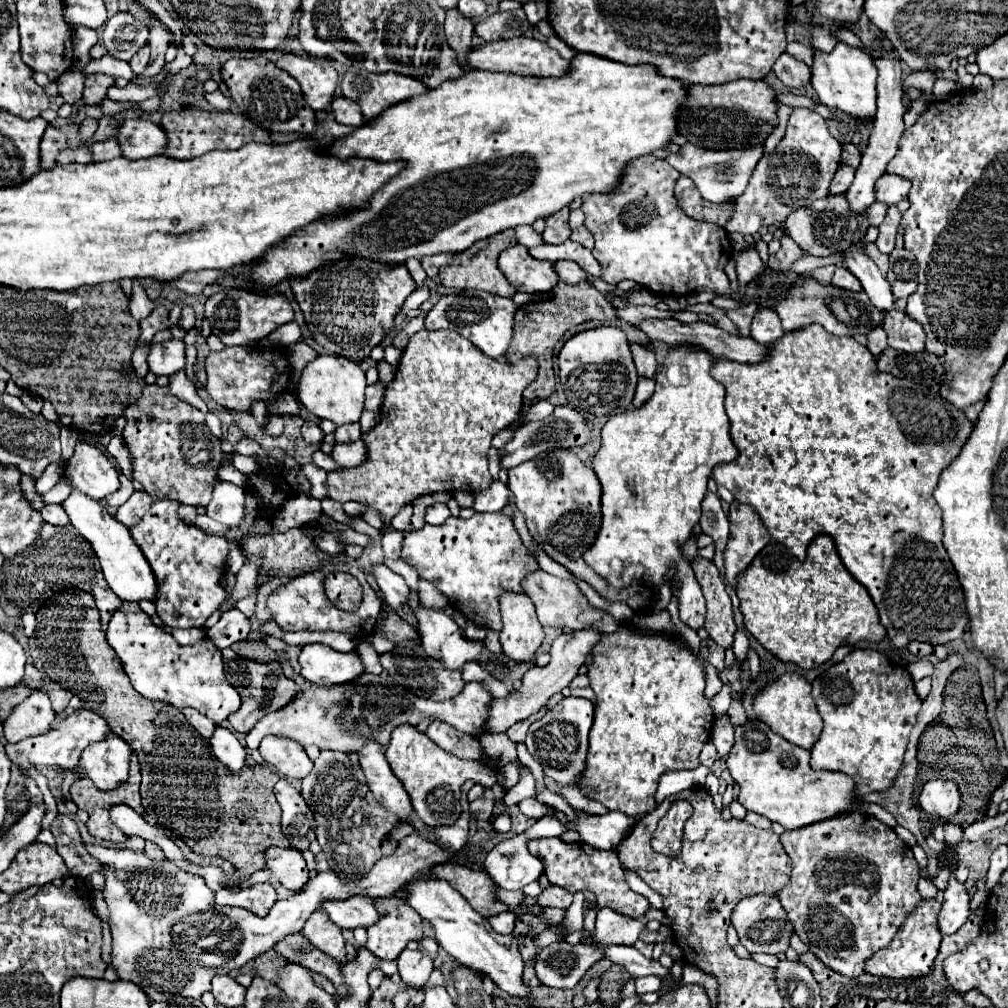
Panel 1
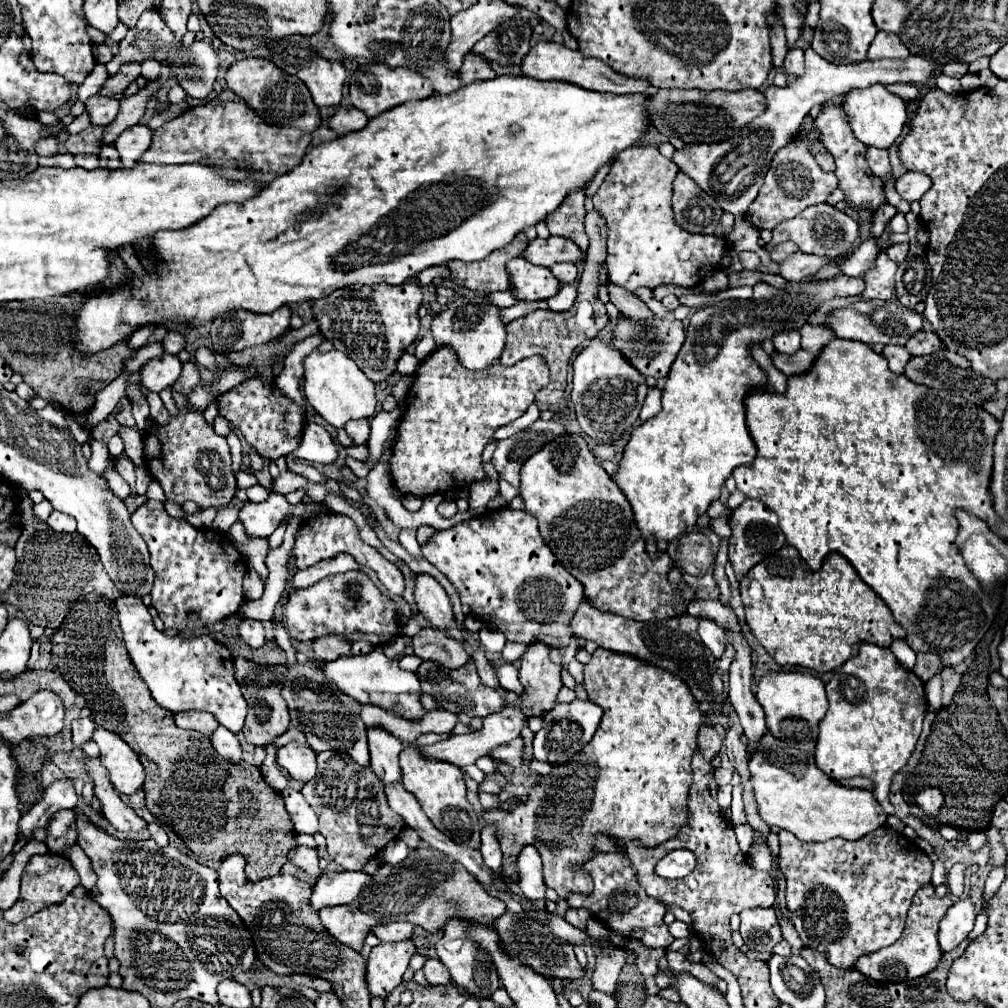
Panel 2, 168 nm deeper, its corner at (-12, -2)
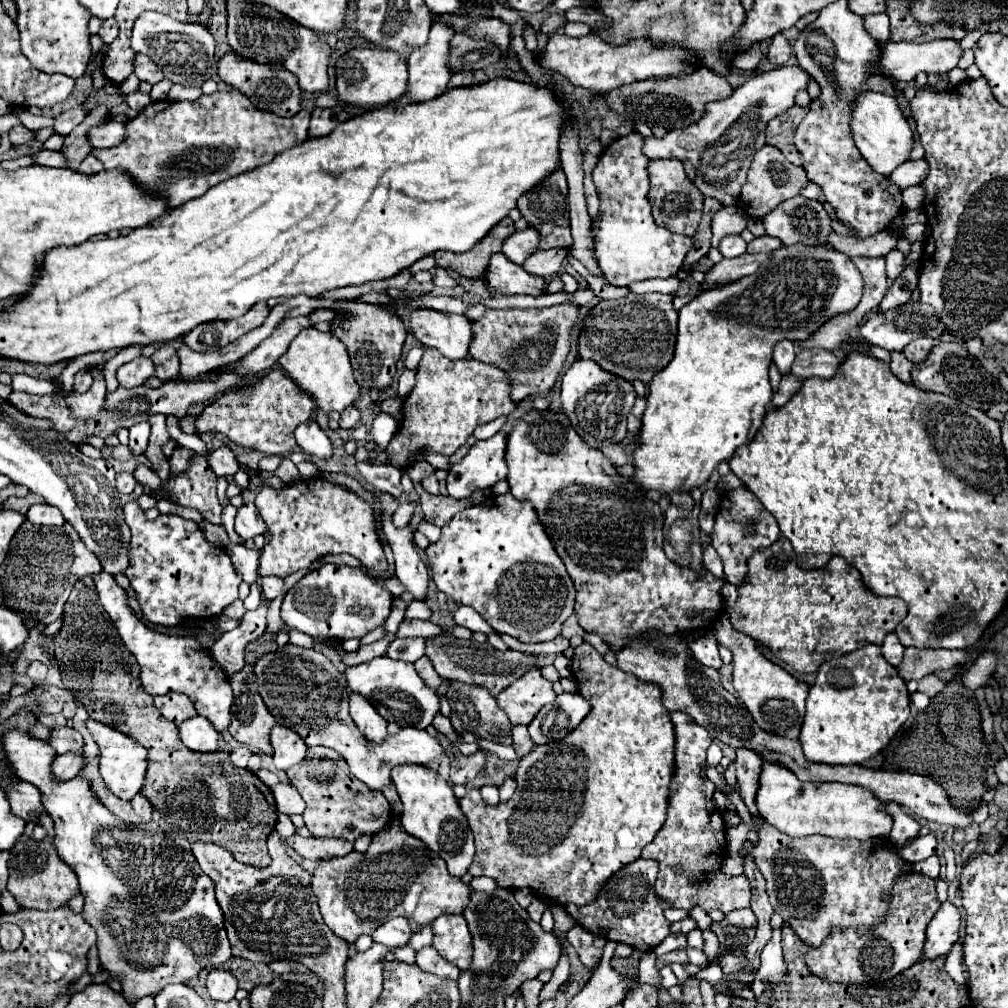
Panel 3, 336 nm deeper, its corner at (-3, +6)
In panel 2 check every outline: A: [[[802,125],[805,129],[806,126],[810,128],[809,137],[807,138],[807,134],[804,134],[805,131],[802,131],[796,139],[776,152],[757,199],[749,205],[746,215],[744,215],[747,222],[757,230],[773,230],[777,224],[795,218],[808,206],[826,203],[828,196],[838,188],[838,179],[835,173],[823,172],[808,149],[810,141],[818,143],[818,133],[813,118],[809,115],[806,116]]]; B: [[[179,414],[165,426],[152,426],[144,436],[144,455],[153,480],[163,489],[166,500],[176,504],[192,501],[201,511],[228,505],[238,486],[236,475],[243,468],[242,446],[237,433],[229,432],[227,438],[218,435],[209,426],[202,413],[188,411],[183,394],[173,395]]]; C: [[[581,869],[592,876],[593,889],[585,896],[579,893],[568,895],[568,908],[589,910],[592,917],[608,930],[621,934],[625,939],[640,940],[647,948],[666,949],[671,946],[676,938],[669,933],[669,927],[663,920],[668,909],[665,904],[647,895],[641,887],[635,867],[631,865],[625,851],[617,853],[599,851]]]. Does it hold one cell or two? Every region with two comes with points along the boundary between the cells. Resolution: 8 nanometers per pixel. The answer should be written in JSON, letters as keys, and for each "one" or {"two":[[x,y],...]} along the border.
{"A":"one","B":{"two":[[225,438],[230,451],[230,466],[235,476]]},"C":"one"}

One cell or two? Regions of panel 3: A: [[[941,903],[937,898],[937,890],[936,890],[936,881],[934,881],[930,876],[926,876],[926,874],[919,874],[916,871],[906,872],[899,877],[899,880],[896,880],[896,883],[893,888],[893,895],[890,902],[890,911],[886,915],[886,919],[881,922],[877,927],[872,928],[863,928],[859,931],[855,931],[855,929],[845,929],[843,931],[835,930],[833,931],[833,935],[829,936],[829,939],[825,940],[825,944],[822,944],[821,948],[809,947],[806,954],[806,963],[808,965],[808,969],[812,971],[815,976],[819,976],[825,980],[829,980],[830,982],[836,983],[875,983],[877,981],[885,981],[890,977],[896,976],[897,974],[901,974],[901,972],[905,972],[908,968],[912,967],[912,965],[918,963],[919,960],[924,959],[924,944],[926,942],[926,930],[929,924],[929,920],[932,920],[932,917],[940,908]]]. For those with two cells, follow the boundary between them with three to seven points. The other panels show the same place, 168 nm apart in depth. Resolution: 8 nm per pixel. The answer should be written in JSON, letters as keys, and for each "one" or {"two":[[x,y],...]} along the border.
{"A":"one"}

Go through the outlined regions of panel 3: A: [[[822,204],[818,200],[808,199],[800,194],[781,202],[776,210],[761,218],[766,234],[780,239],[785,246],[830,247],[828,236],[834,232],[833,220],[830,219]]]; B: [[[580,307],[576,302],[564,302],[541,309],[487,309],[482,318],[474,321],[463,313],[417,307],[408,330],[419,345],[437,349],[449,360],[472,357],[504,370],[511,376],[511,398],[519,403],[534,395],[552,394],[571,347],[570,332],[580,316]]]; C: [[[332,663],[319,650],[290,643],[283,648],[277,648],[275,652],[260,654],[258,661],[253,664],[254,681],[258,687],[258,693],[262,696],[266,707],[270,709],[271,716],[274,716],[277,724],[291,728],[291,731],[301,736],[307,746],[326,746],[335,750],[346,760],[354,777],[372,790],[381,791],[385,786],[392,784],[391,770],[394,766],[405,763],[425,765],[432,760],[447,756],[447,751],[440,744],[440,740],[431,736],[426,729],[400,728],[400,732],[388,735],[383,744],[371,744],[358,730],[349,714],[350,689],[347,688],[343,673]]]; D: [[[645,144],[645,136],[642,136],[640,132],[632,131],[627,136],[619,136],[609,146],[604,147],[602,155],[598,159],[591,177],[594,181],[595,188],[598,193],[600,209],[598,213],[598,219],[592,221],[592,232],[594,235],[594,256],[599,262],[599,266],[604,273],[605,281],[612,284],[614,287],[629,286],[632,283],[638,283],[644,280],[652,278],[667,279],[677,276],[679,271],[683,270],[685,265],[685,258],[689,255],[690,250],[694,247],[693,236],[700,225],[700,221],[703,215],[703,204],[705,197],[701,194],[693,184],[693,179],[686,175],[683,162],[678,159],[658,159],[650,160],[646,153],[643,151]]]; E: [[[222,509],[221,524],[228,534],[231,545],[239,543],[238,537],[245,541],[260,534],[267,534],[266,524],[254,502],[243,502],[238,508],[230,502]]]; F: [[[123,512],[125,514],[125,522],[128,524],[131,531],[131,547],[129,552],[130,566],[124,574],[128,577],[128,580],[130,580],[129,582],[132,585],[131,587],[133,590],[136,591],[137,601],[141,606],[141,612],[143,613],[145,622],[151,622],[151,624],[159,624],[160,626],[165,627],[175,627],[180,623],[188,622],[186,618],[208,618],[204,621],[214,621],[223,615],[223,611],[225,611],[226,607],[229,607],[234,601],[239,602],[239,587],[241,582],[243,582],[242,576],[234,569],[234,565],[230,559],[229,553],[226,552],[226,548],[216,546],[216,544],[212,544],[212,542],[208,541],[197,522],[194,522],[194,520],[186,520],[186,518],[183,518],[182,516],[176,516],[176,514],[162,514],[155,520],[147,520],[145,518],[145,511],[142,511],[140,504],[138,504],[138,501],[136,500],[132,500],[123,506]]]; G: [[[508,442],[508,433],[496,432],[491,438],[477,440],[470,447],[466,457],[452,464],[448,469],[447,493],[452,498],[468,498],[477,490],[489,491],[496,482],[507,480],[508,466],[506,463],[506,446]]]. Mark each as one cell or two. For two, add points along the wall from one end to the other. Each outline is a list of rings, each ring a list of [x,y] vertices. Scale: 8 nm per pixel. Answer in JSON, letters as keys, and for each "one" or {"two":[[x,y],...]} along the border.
{"A":"one","B":{"two":[[473,321],[473,339],[469,346],[469,356]]},"C":"one","D":{"two":[[651,160],[647,168],[648,198],[654,220],[675,233],[692,237]]},"E":{"two":[[237,508],[234,517],[234,531],[239,536]]},"F":"one","G":"one"}

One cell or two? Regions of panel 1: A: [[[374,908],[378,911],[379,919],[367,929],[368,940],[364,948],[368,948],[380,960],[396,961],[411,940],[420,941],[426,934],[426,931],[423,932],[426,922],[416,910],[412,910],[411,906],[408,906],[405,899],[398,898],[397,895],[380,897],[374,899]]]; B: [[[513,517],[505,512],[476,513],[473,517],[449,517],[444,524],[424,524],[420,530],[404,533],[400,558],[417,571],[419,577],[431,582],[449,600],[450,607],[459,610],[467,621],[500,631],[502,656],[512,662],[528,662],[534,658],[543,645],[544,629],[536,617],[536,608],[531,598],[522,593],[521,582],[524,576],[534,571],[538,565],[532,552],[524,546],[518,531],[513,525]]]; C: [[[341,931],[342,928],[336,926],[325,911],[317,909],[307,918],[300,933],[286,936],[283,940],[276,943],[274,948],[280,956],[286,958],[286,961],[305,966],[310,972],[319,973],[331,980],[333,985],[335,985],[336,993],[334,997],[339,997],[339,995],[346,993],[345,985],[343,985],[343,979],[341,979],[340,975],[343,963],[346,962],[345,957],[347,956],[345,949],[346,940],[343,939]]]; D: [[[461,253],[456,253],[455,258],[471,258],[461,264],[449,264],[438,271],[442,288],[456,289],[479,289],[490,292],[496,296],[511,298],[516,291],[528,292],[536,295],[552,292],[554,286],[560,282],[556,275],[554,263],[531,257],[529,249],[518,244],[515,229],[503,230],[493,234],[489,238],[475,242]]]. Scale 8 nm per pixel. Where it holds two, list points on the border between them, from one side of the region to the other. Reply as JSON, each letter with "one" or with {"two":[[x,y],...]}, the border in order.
{"A":"one","B":{"two":[[521,593],[504,588],[499,594],[497,599],[501,630]]},"C":{"two":[[299,933],[316,949],[342,963]]},"D":{"two":[[517,244],[503,249],[497,258],[497,269],[515,291]]}}

